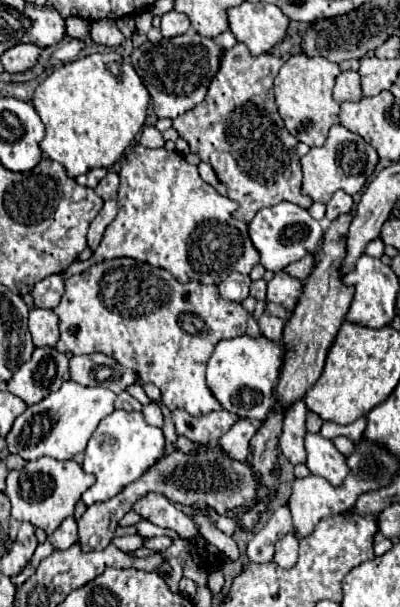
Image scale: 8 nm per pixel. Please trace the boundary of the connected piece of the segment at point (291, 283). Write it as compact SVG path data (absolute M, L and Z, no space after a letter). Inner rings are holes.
M285 270L275 272L275 278L267 284L267 300L283 304L289 310L297 306L301 292L303 292L303 284L297 278L289 276Z

